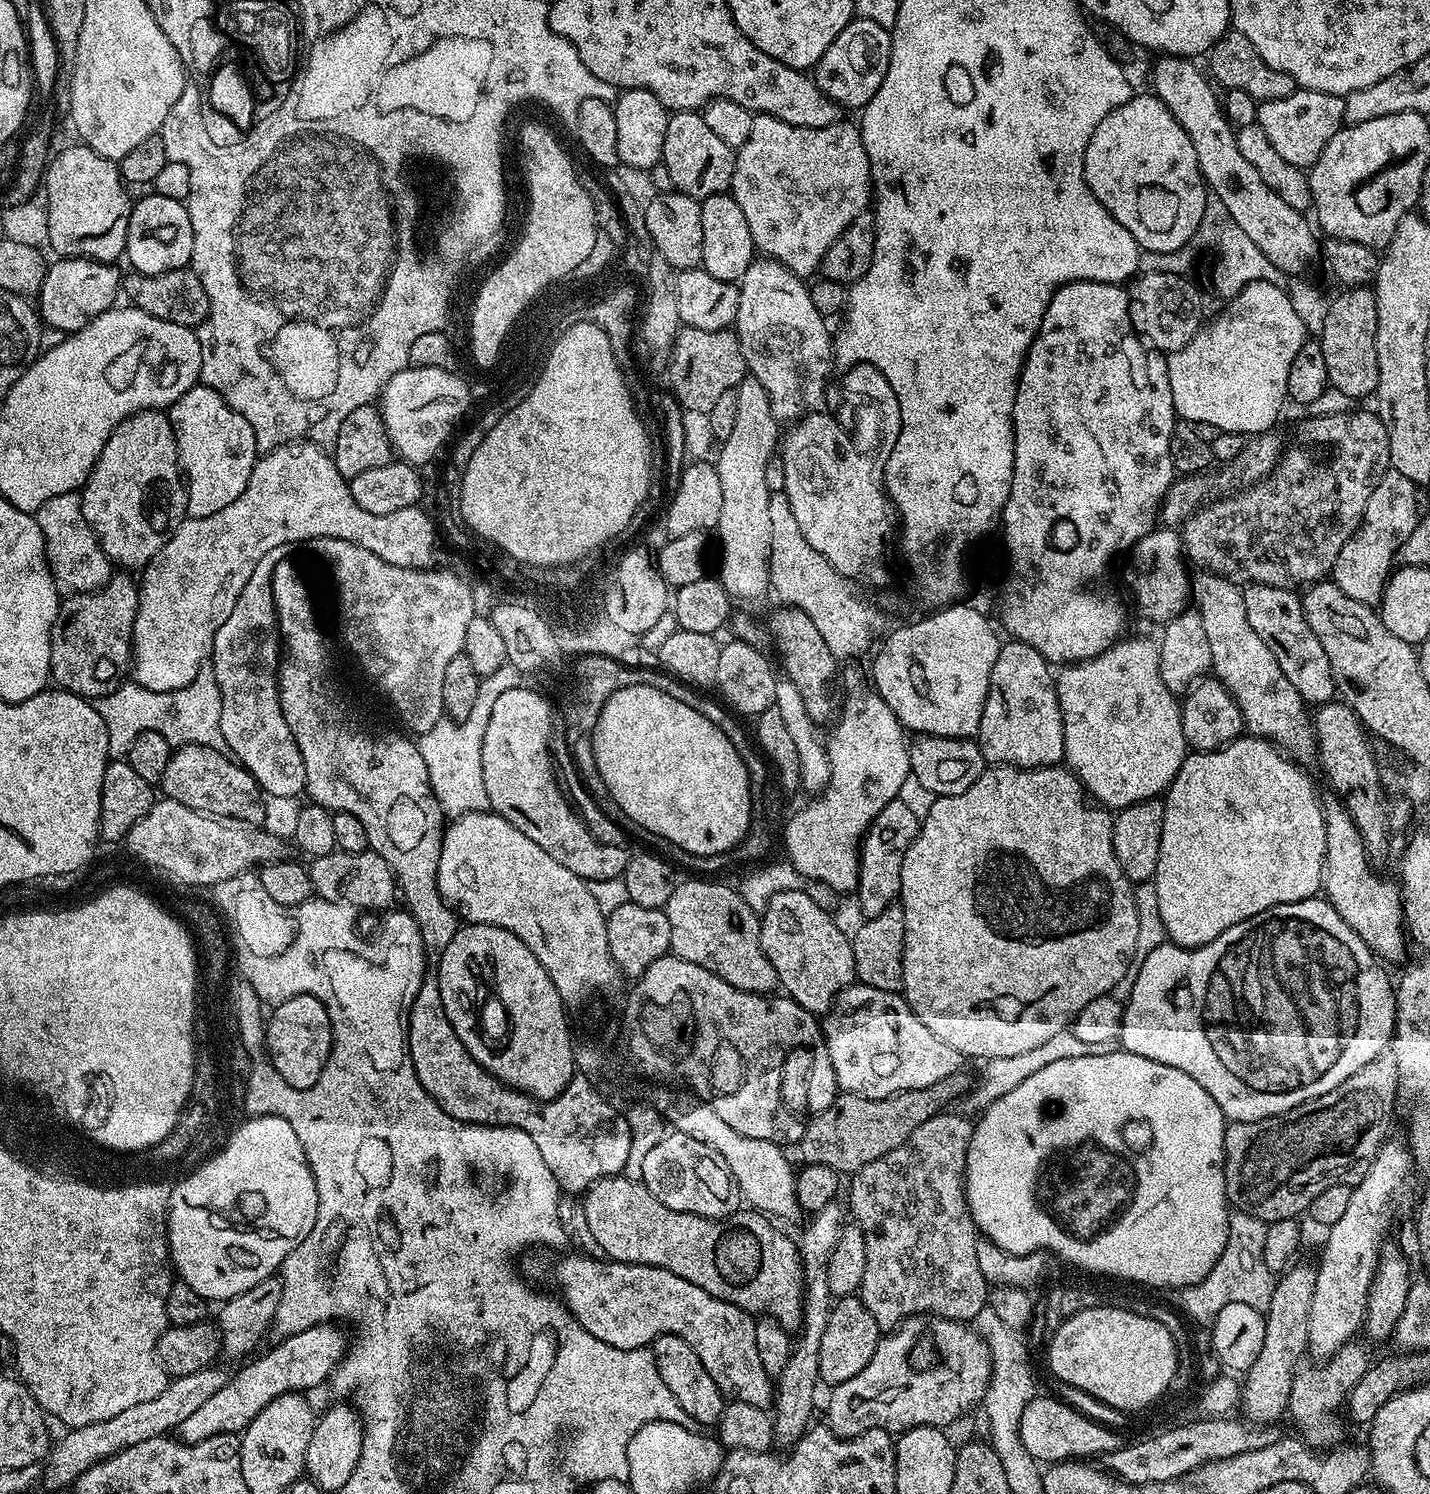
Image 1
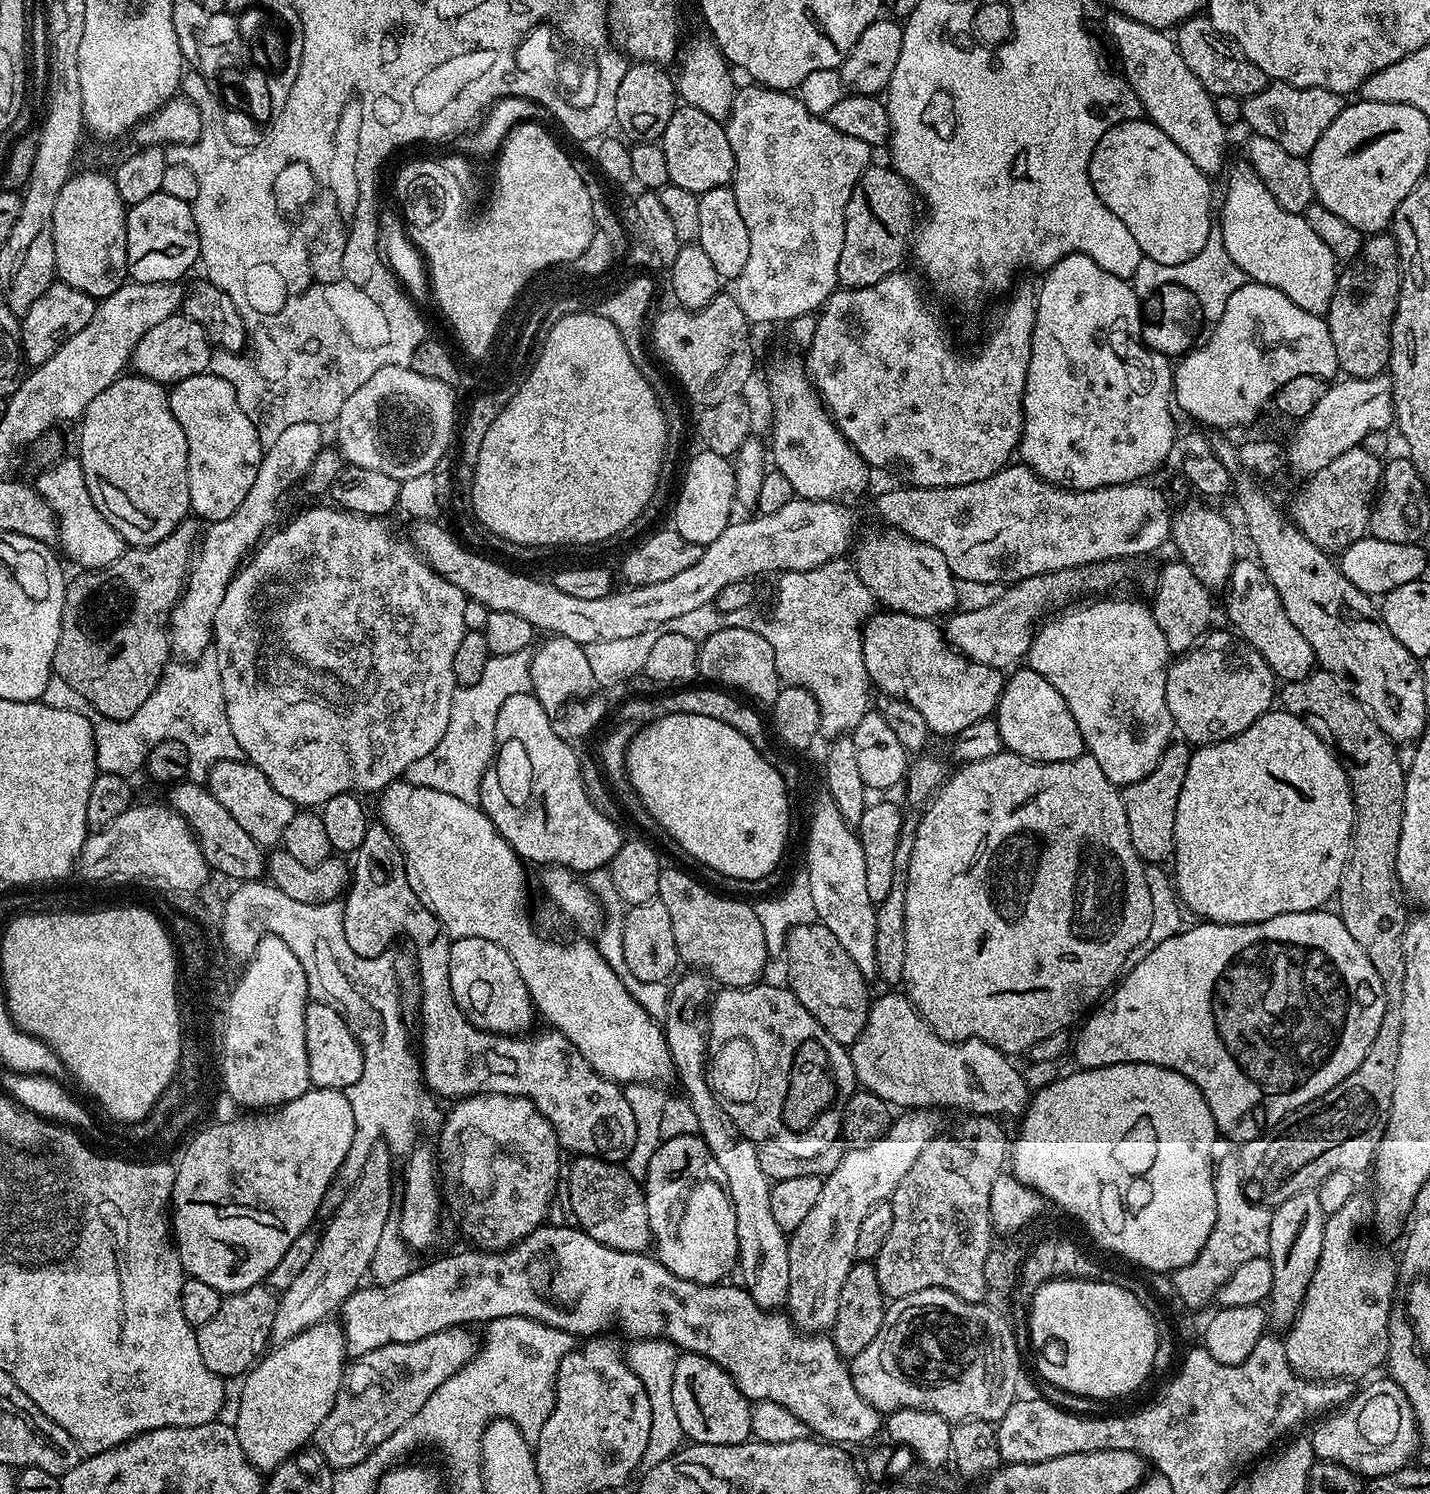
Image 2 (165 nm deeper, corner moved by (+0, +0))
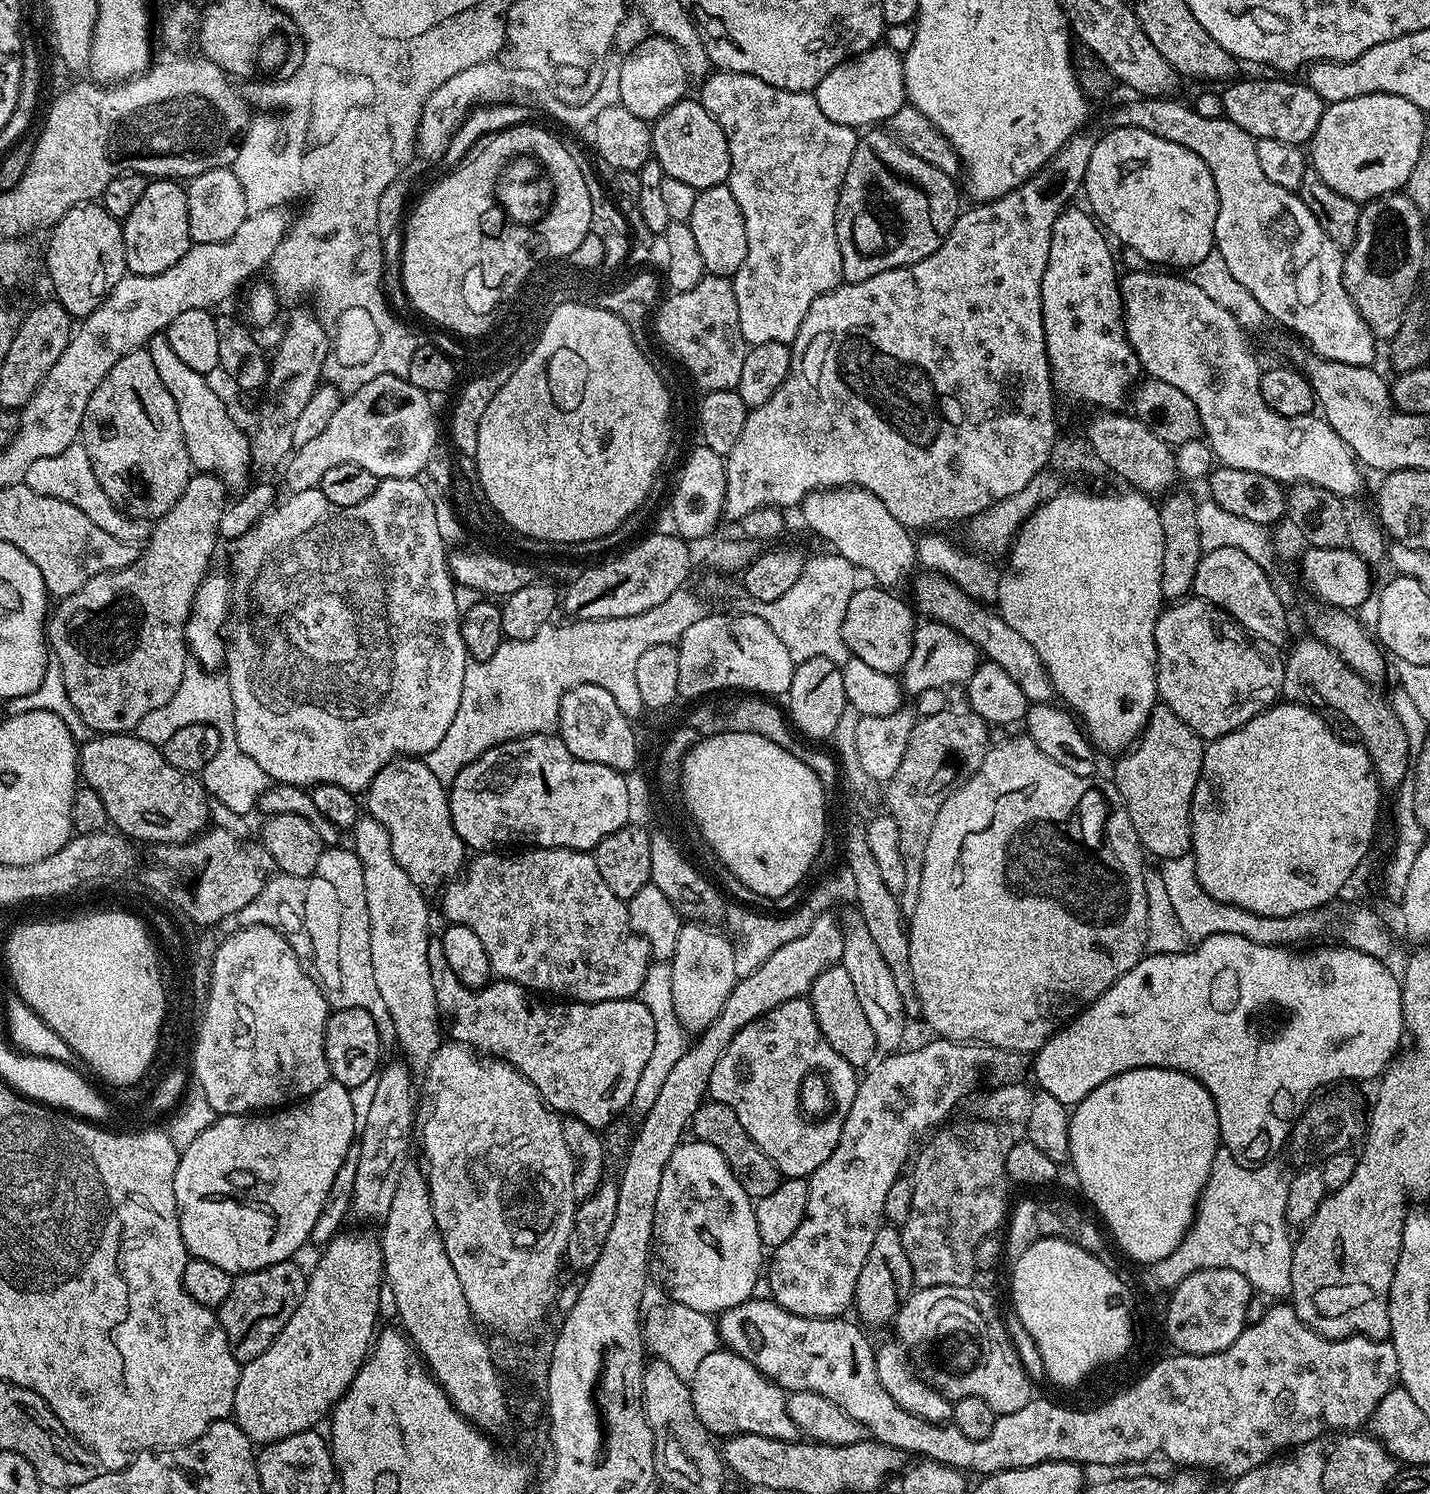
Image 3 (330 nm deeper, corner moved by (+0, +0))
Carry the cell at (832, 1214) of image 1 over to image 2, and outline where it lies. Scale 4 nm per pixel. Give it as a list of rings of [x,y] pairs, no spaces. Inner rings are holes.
[[[908,1110],[900,1117],[893,1119],[887,1132],[872,1140],[850,1148],[840,1160],[836,1169],[823,1177],[824,1185],[818,1203],[810,1215],[802,1221],[798,1230],[790,1233],[788,1249],[790,1250],[790,1294],[786,1305],[787,1315],[793,1324],[805,1334],[827,1333],[836,1321],[838,1314],[838,1298],[842,1294],[842,1286],[850,1274],[852,1265],[857,1263],[856,1247],[858,1246],[858,1230],[862,1226],[862,1218],[870,1214],[874,1206],[891,1201],[894,1190],[902,1178],[906,1178],[910,1166],[918,1162],[918,1158],[926,1150],[926,1146],[941,1131],[941,1113],[936,1110]]]

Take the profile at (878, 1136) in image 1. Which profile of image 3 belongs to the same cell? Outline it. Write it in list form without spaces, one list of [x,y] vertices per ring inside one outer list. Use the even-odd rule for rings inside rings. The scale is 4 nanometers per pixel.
[[[711,1102],[701,1104],[700,1109],[692,1115],[690,1132],[695,1139],[714,1146],[714,1150],[718,1150],[722,1158],[726,1158],[734,1178],[738,1178],[742,1190],[746,1190],[746,1194],[752,1197],[753,1201],[766,1198],[766,1194],[778,1190],[782,1174],[776,1169],[775,1162],[754,1142],[750,1129],[742,1126],[733,1105]]]

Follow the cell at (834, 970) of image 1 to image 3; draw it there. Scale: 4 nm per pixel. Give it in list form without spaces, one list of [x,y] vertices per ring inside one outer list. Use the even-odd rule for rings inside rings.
[[[841,963],[833,964],[822,974],[818,974],[818,978],[812,983],[810,1003],[826,1042],[830,1042],[830,1046],[834,1046],[834,1050],[838,1050],[838,1054],[846,1058],[846,1062],[850,1062],[853,1068],[867,1069],[877,1059],[874,1031],[858,1002],[853,981]]]

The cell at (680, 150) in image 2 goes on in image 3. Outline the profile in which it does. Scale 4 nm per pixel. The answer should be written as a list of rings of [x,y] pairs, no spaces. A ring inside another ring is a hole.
[[[685,98],[678,101],[666,114],[651,125],[652,154],[662,166],[665,176],[678,178],[696,189],[709,188],[725,183],[730,174],[730,146],[722,126],[701,106],[699,99]]]

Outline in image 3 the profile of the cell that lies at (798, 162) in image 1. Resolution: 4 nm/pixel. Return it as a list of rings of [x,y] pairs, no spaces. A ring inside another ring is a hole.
[[[712,70],[699,86],[701,106],[726,134],[732,163],[726,183],[746,222],[746,262],[742,262],[736,275],[731,277],[734,298],[738,298],[738,326],[742,326],[742,338],[749,346],[766,342],[791,345],[814,298],[833,292],[844,280],[842,250],[838,250],[836,233],[836,207],[850,158],[854,158],[857,129],[826,118],[812,92],[791,92],[770,86],[750,74]]]

